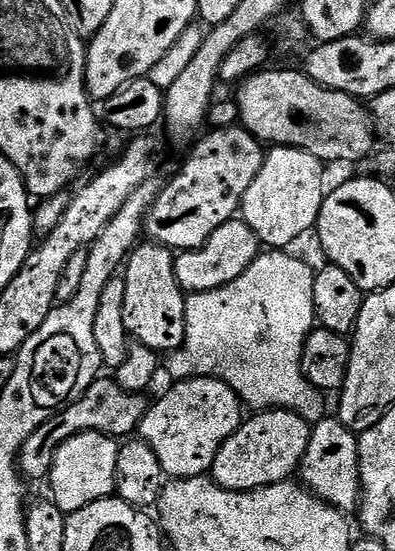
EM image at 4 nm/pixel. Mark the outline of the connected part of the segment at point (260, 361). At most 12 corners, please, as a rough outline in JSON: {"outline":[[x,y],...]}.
{"outline":[[265,251],[185,299],[174,382],[326,416],[303,375],[314,266]]}

